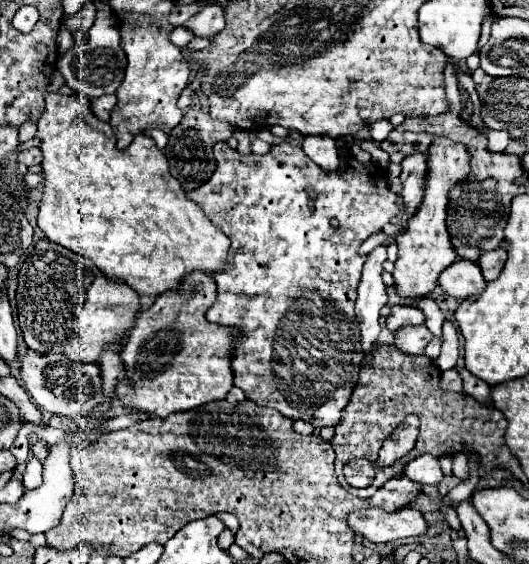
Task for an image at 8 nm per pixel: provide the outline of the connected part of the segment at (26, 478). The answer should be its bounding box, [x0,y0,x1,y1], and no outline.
[23,458,41,490]

